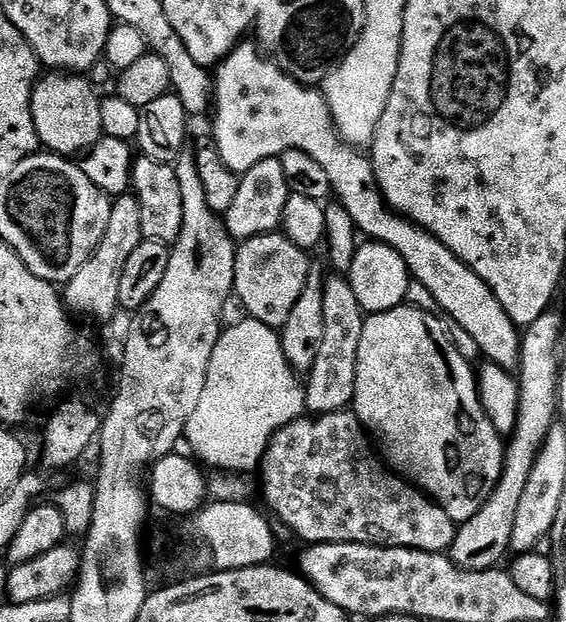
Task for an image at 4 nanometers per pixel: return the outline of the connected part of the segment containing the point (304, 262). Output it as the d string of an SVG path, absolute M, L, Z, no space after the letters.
M283 233L244 240L237 248L233 282L235 299L245 306L244 314L265 326L280 329L287 317L291 317L291 309L295 309L295 301L299 301L303 293L303 285L307 285L311 266L309 258Z

